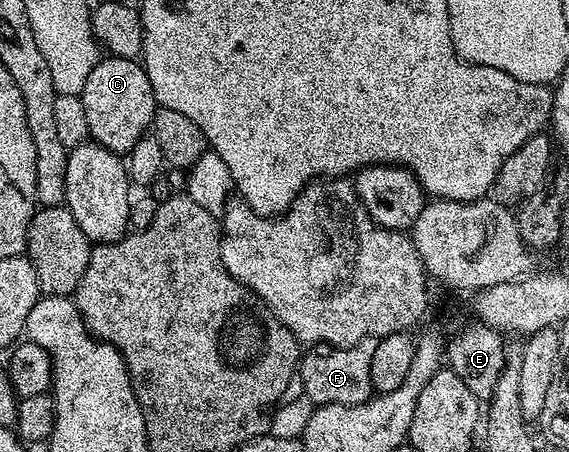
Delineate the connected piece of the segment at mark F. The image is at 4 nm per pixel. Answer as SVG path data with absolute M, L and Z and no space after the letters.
M365 336L358 344L337 348L333 344L315 344L304 349L299 360L299 384L310 405L362 404L374 395L371 382L371 357L377 349L378 337Z

